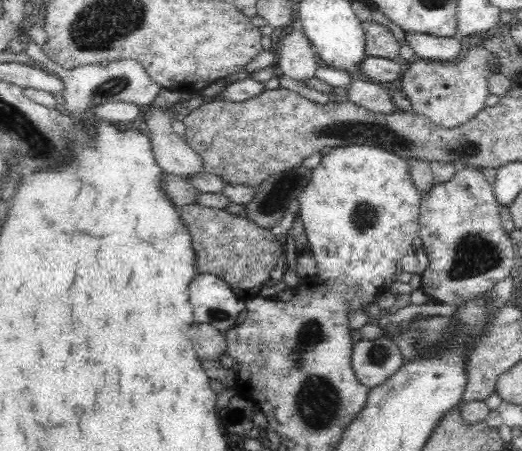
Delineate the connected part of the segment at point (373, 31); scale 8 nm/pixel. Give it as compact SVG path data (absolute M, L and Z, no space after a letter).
M374 21L362 22L365 35L365 55L398 61L400 43L384 26Z

